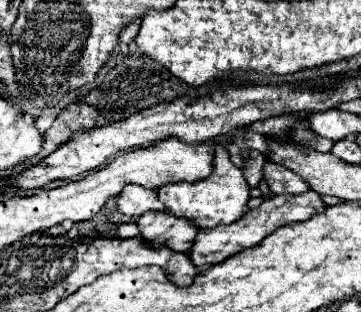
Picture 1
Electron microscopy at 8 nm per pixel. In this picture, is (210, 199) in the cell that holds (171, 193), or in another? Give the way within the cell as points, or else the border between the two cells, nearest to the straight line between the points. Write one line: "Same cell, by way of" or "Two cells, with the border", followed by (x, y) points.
Same cell, by way of (182, 191), (205, 193)

